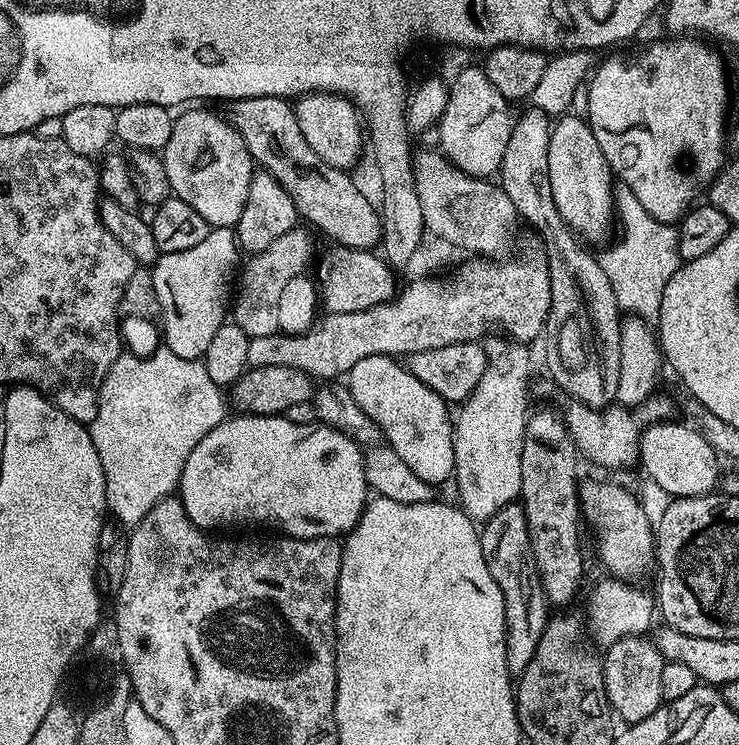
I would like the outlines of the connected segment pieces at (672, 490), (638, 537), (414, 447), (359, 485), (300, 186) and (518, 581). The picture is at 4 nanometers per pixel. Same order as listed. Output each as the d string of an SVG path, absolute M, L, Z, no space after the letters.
M657 422L649 424L640 433L640 459L639 467L644 467L643 475L662 486L671 497L677 496L706 496L717 487L722 471L721 457L706 442L706 438L695 427L687 428L684 424L672 424L673 422Z
M584 480L578 484L580 493L580 511L583 519L592 523L592 528L596 531L596 548L600 551L600 560L609 568L611 575L618 580L635 581L636 575L643 570L647 564L651 565L656 559L656 537L654 528L648 524L646 516L643 514L643 507L637 495L627 492L620 484L607 484L604 480Z
M371 356L370 358L362 358L362 362L357 362L351 370L349 370L346 377L346 390L351 394L354 402L358 404L362 410L378 424L382 434L384 435L387 447L394 450L394 454L398 454L398 458L402 458L402 462L406 462L406 466L410 466L410 470L414 470L414 474L418 474L420 478L428 483L439 486L443 480L451 481L456 470L456 455L454 454L454 416L448 408L450 408L449 401L443 400L434 390L430 390L430 386L420 384L418 378L414 378L414 374L409 372L407 367L399 359L390 356Z
M284 414L234 416L214 426L214 430L190 450L190 458L186 458L178 495L190 522L205 530L265 524L268 528L276 528L272 530L277 533L299 540L347 536L370 499L361 445L347 432L339 432L329 424L290 422Z
M263 96L262 98L229 100L225 108L228 109L223 109L224 119L236 129L242 142L246 142L246 150L251 154L253 161L263 171L278 178L282 190L286 190L286 194L290 194L290 198L294 200L297 217L305 225L313 224L322 235L329 236L333 240L331 242L333 245L341 248L372 250L379 245L382 237L380 234L380 213L377 205L373 201L372 204L368 201L367 194L348 177L351 175L345 169L335 168L322 162L322 158L318 158L318 154L314 154L314 150L310 150L310 146L306 146L306 138L302 135L302 129L298 127L295 109L285 97Z
M515 502L502 506L498 514L483 521L479 533L486 570L490 570L494 582L498 582L498 590L502 590L504 599L506 666L509 672L519 674L530 666L530 658L534 658L534 650L538 650L538 638L542 638L542 630L550 619L550 605L544 596L538 566L534 562L523 504Z

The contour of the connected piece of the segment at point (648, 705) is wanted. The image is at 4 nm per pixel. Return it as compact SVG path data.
M623 636L618 642L614 642L603 653L604 665L604 689L608 695L608 705L617 717L624 719L625 725L642 722L642 718L650 718L654 710L658 710L665 703L662 698L662 666L666 663L664 655L656 649L655 643L644 636Z

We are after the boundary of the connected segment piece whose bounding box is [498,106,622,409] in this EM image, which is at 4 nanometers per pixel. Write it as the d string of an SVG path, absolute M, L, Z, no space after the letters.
M535 106L528 109L519 117L515 117L510 138L503 141L504 153L500 156L500 189L514 202L514 208L521 221L536 227L538 235L544 239L543 260L548 264L550 278L550 310L548 322L544 326L542 341L544 340L544 364L552 375L552 380L566 392L575 403L585 404L591 408L607 408L615 401L618 390L618 358L620 357L620 326L622 311L615 300L614 290L606 278L605 271L595 255L588 253L577 235L569 228L558 208L554 204L554 197L550 190L549 153L552 124L547 113Z

